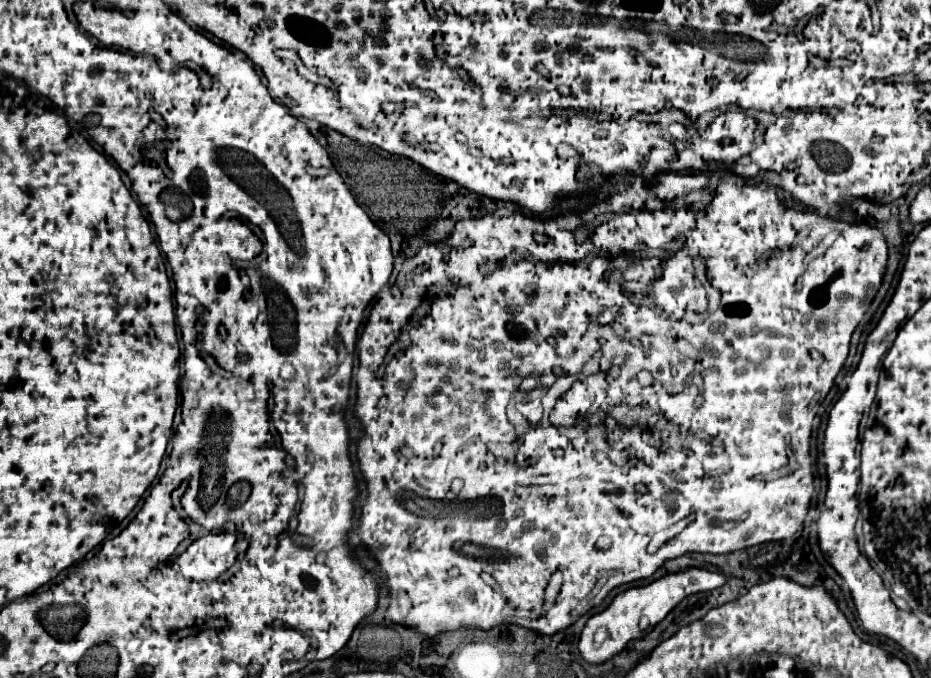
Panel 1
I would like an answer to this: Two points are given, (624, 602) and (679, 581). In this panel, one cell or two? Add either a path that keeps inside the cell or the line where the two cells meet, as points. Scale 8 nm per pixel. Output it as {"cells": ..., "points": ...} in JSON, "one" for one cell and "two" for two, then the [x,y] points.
{"cells":"one","points":[[652,591]]}

